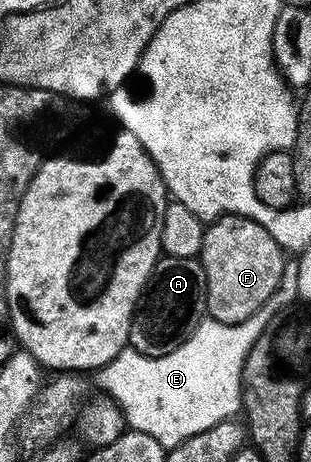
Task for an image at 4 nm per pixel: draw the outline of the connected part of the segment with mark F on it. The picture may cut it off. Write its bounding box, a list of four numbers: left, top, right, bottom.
[198,216,286,324]

